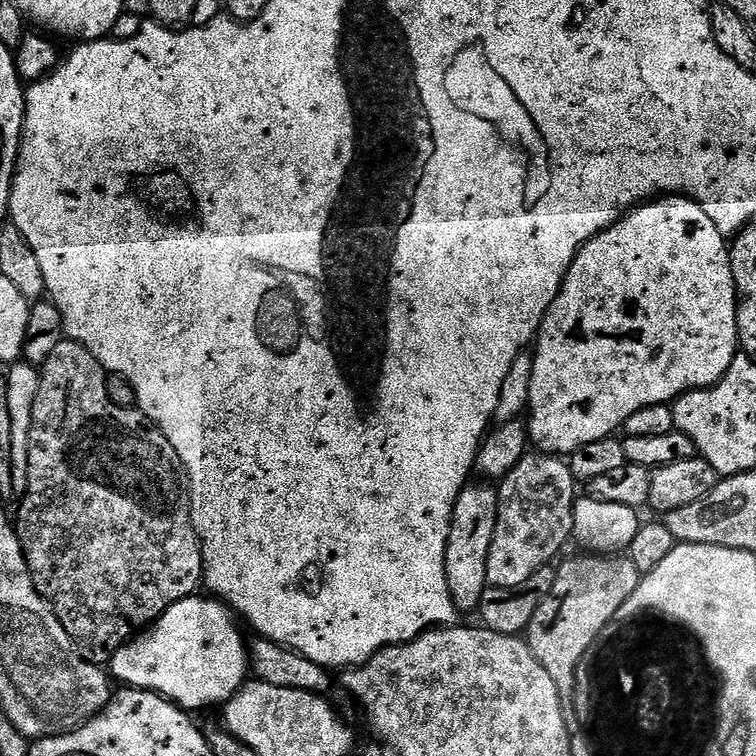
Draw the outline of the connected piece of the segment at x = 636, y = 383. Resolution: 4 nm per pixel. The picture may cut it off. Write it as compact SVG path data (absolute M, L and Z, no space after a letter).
M664 198L659 202L645 202L633 208L614 226L602 230L582 245L558 290L558 298L554 298L554 302L550 302L550 310L546 310L534 341L534 378L530 378L530 398L526 413L528 439L539 451L546 452L549 456L567 458L574 450L587 446L589 442L598 442L619 433L634 410L655 404L671 405L683 392L714 386L723 378L726 370L730 370L730 362L734 362L741 344L740 327L736 325L736 283L732 273L729 241L720 233L718 226L714 226L710 214L706 214L706 210L702 210L702 206L693 200Z

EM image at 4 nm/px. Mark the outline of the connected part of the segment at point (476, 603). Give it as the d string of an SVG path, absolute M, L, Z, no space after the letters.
M472 482L460 491L452 511L450 538L446 542L446 582L450 586L450 598L454 598L454 606L460 614L475 613L482 602L482 594L489 588L486 558L498 522L498 491L491 483L480 483L484 484Z

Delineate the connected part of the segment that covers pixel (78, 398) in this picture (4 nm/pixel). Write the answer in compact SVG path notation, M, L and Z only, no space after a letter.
M66 338L58 342L58 346L54 346L50 358L46 358L46 362L39 365L39 369L40 385L38 398L34 398L34 418L28 443L28 489L22 493L21 500L24 501L20 504L20 513L15 513L14 516L16 533L20 535L34 586L48 599L62 626L66 626L66 634L70 634L70 638L86 659L104 666L109 663L111 653L117 652L133 636L155 624L163 612L174 606L174 602L197 595L199 588L196 587L201 587L204 579L204 559L200 539L192 521L192 490L188 487L188 472L182 458L178 458L178 450L170 446L166 434L162 434L156 423L145 416L139 407L123 408L110 402L109 373L105 372L98 358L94 358L94 354L86 350L86 346Z

